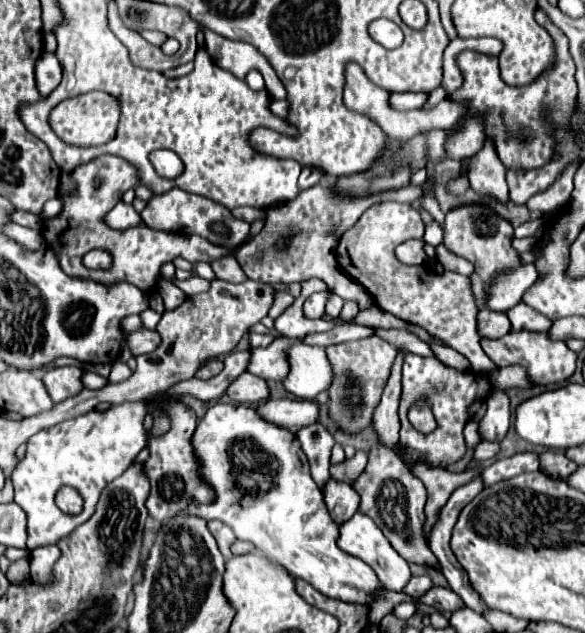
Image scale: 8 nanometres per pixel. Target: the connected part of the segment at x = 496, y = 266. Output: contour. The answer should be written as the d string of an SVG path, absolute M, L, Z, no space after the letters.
M462 205L446 213L446 223L444 223L444 247L450 249L452 253L472 261L476 265L472 279L472 289L478 301L478 307L482 309L486 305L486 285L488 281L502 269L518 267L518 253L512 249L510 241L514 237L512 225L486 205Z

